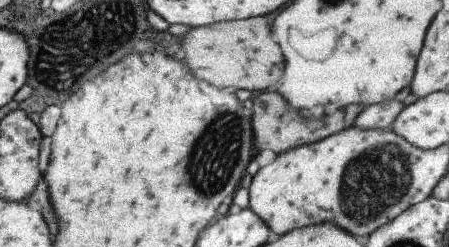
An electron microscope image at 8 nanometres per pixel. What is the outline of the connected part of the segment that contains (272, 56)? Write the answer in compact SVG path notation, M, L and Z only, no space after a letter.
M264 16L216 22L191 28L183 40L183 62L195 78L225 88L245 88L251 92L271 88L283 72L283 56L277 43L269 38L269 24Z

